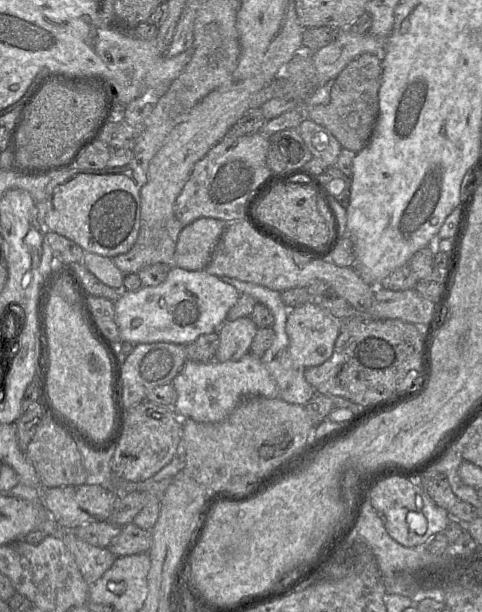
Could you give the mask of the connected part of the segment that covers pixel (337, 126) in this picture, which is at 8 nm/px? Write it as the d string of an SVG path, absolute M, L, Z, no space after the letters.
M365 53L350 62L337 76L326 105L307 105L300 109L305 117L328 129L342 148L355 153L369 142L379 116L378 92L382 77L381 56Z

